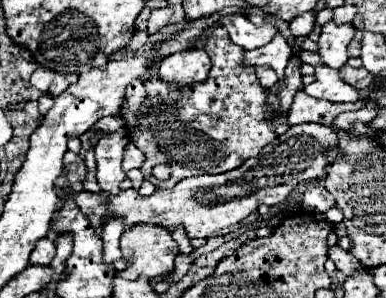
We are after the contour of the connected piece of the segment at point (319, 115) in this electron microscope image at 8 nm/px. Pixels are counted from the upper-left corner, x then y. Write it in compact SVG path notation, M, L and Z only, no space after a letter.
M298 91L288 115L288 123L290 125L298 125L298 123L320 123L320 125L328 125L332 127L334 119L340 113L346 111L356 111L362 109L370 103L370 99L358 99L356 103L330 103L330 101L320 101L314 99L310 95L306 95L304 91Z

